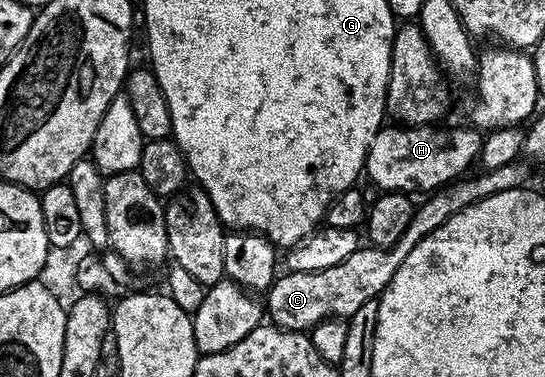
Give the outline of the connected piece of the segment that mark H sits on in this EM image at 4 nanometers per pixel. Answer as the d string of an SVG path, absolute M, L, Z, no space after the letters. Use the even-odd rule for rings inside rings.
M393 124L397 126L382 125L377 131L375 140L371 140L371 148L365 157L364 173L381 192L400 190L403 194L416 195L416 190L432 192L448 186L449 183L457 181L466 173L469 165L476 163L481 157L481 144L483 141L482 131L472 125L453 126L448 130L445 124L430 124L427 126L411 126L408 124Z

